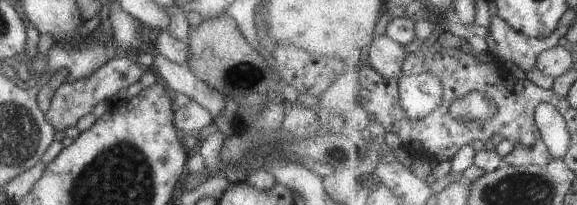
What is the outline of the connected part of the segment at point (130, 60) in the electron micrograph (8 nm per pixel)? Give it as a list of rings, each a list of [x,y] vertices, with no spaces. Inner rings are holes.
[[[129,55],[121,59],[108,60],[90,75],[64,82],[57,88],[57,92],[51,101],[50,109],[45,113],[48,123],[54,127],[57,135],[61,137],[67,127],[76,126],[80,117],[87,113],[92,113],[94,106],[99,101],[108,101],[120,89],[128,88],[136,81],[139,81],[145,70],[145,67],[136,61],[133,56]]]

